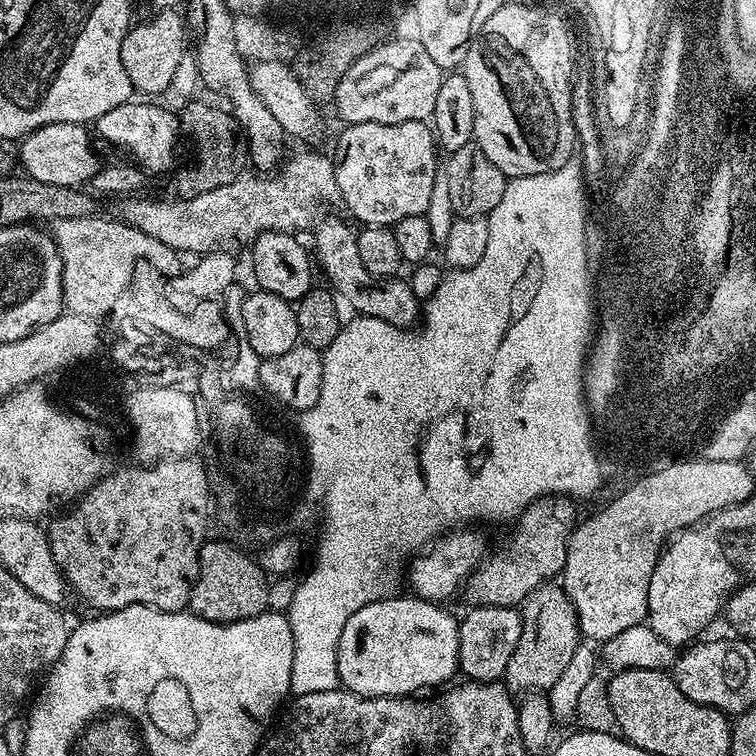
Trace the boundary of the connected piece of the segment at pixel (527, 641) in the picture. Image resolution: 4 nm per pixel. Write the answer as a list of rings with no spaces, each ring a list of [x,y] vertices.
[[[541,586],[535,588],[518,605],[520,637],[512,647],[510,662],[504,676],[509,689],[543,688],[549,690],[569,666],[576,648],[582,644],[580,623],[563,587]]]

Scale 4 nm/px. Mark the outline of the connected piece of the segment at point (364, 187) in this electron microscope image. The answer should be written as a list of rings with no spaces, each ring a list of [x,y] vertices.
[[[422,120],[401,124],[362,122],[343,129],[334,155],[336,192],[364,226],[395,226],[411,216],[423,216],[430,202],[438,167],[438,141]]]

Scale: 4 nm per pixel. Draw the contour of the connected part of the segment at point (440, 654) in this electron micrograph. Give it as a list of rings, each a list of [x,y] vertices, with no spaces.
[[[393,594],[362,606],[362,610],[350,614],[342,627],[337,644],[337,674],[339,683],[347,691],[366,697],[408,698],[419,693],[416,692],[419,688],[447,685],[453,679],[451,676],[457,675],[460,666],[460,626],[457,617],[452,617],[439,603],[422,600],[415,594],[400,595]]]

